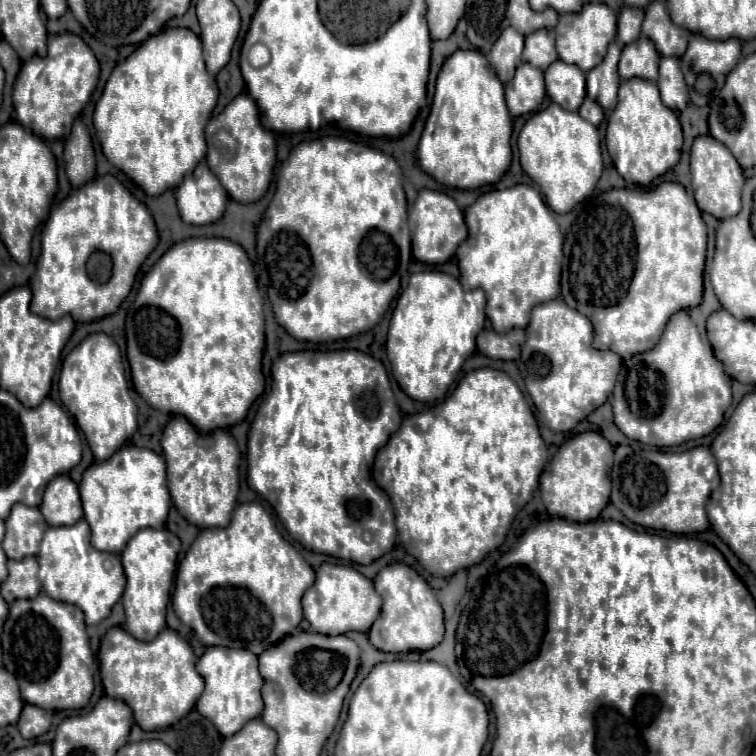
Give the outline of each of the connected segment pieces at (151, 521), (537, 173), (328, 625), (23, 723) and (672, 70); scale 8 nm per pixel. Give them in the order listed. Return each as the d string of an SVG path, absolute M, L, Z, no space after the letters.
M124 446L110 460L94 462L84 472L80 496L84 518L92 530L92 546L96 550L120 554L126 540L130 540L140 528L164 528L170 510L166 462L150 448Z
M550 104L546 110L536 112L528 118L528 122L524 124L524 128L518 136L518 150L520 150L520 164L522 164L524 172L540 186L548 206L558 214L566 214L576 204L586 200L594 192L596 182L602 176L604 164L602 164L600 136L598 136L596 126L586 122L578 112L568 112L568 110L560 108L558 104Z
M322 564L316 570L314 586L308 588L302 598L302 606L304 606L304 618L316 632L336 636L348 630L368 632L370 624L378 618L378 612L382 608L382 598L376 594L372 580L360 574L356 568L340 564Z
M26 704L22 716L18 720L18 730L24 738L36 738L44 734L52 724L52 712L44 708L34 708L34 704Z
M662 58L660 60L660 76L658 76L658 88L662 94L662 102L676 110L682 112L688 104L688 88L680 70L680 60L678 58Z

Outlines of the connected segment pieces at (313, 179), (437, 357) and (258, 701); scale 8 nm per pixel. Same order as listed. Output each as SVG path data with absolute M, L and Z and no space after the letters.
M324 136L324 138L296 146L280 168L274 198L258 226L258 256L262 258L262 262L266 264L268 274L270 274L268 298L272 302L276 320L280 326L286 328L286 332L292 338L302 340L302 342L336 342L336 340L346 340L354 334L374 328L389 310L394 296L398 294L402 272L408 270L408 262L410 262L410 230L406 224L406 196L402 190L400 166L396 164L396 160L392 156L376 148L352 142L346 138L336 138L336 136Z
M426 270L410 276L408 288L400 294L392 312L390 330L386 340L386 354L392 364L392 374L400 388L418 402L434 402L446 394L464 364L464 360L476 350L476 336L484 328L486 297L482 289L466 292L460 282L444 272Z
M212 646L206 648L196 664L196 670L206 682L196 710L202 716L210 718L222 736L232 736L234 732L238 732L238 728L242 728L242 724L262 714L262 676L258 672L258 656L246 650Z

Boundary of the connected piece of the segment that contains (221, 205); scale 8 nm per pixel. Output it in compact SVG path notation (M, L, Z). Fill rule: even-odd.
M202 160L198 168L176 188L180 218L186 224L204 226L222 218L228 196L218 178Z

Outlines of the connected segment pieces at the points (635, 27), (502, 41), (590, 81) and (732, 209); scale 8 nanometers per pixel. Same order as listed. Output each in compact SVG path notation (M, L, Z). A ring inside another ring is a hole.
M624 6L618 14L618 36L616 36L618 44L624 46L634 42L640 36L642 22L644 22L644 10Z
M506 28L494 42L488 60L502 82L510 82L514 78L516 66L520 64L522 48L524 48L524 36L514 28Z
M612 42L602 64L598 64L598 68L594 68L586 74L588 98L596 100L604 110L612 110L616 106L616 100L618 100L620 52L622 52L622 48L616 42Z
M698 136L692 144L690 156L692 186L696 192L696 202L702 212L712 214L714 218L730 218L740 212L740 192L744 186L744 174L732 152L712 136Z

